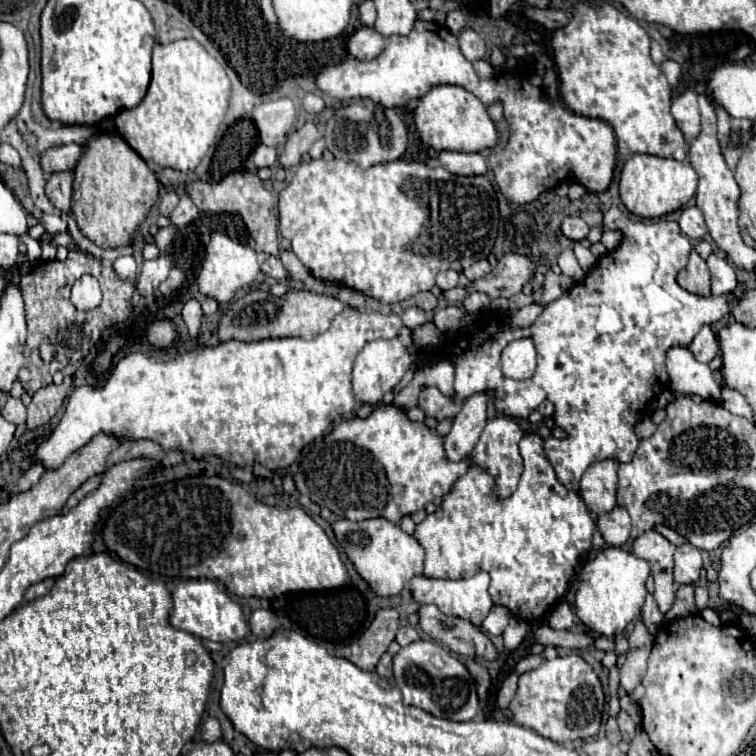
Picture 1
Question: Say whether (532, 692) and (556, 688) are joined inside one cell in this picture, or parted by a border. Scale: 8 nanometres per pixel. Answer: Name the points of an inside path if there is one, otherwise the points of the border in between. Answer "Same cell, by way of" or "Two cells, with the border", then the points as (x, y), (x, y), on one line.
Same cell, by way of (544, 688)

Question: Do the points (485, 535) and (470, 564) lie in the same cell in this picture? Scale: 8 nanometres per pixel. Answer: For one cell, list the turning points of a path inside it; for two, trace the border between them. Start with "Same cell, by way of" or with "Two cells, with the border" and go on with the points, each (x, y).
Same cell, by way of (483, 547)

